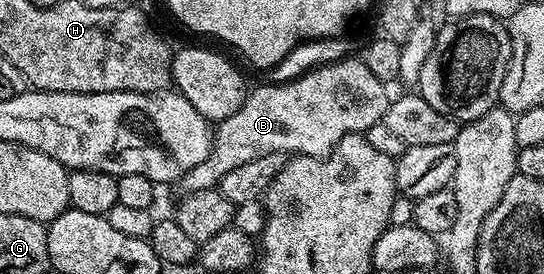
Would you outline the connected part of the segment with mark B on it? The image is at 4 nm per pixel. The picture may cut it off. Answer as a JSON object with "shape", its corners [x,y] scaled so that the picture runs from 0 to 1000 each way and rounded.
{"shape":[[[618,223],[612,237],[596,237],[546,296],[529,296],[524,310],[478,310],[450,350],[445,391],[423,420],[423,434],[403,445],[393,471],[393,511],[386,566],[364,595],[327,675],[338,704],[355,704],[373,690],[395,690],[404,672],[408,639],[430,624],[430,609],[445,609],[445,595],[460,595],[460,580],[482,580],[482,566],[518,558],[524,566],[557,566],[563,573],[594,573],[640,485],[675,489],[695,434],[710,405],[717,343],[715,314],[704,296],[688,288],[688,270],[667,223]]]}

